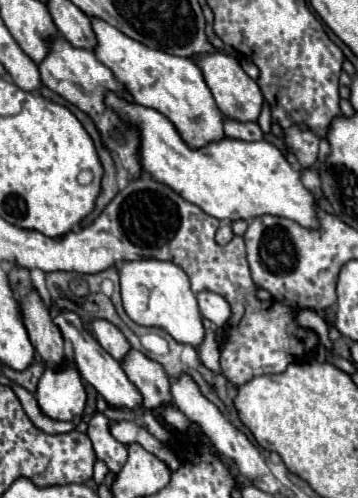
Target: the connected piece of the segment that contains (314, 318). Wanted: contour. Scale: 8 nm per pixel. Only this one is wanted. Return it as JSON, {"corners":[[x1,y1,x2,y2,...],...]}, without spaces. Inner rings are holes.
{"corners":[[303,310,303,312,299,312,299,318,297,318,297,320,299,320,299,324,303,324,303,326,315,330,315,332,319,334,319,338,321,338,321,346,323,346,327,352,333,352,333,342,329,340,327,322,325,322,317,312,313,312,313,310]]}

